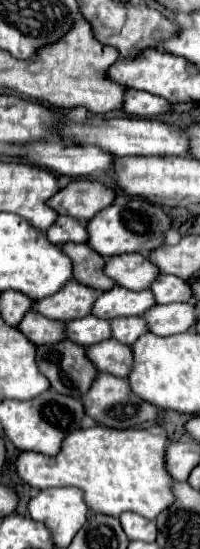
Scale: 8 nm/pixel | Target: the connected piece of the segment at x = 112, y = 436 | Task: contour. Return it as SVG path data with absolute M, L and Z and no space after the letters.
M96 425L92 429L78 429L70 433L66 445L62 445L62 451L54 457L30 453L30 451L20 453L16 461L16 471L22 477L22 481L26 481L30 487L36 489L66 487L66 485L82 489L84 499L94 513L120 517L122 513L132 511L146 519L156 519L176 499L172 491L176 481L170 477L166 469L166 443L168 443L168 433L160 425L154 425L150 429L108 429L104 425Z

